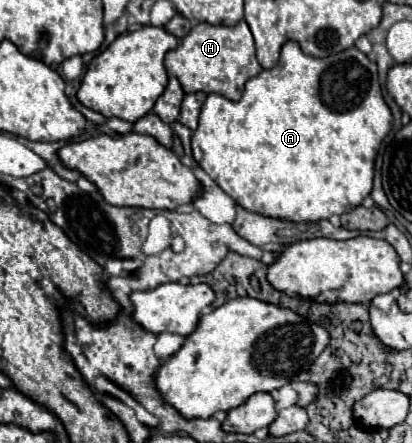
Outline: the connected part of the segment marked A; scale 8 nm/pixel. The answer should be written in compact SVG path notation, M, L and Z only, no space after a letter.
M286 42L280 50L280 60L274 68L262 70L258 76L250 78L246 82L246 90L242 94L242 98L238 102L232 102L220 94L208 94L206 102L202 104L202 112L200 112L200 120L198 120L198 128L192 134L192 154L194 160L198 162L198 166L228 194L232 196L242 208L262 214L262 216L270 216L270 218L282 218L282 220L290 220L290 222L318 222L324 218L330 218L332 214L344 214L354 210L356 206L362 204L362 200L370 194L372 190L372 180L374 180L374 160L376 160L376 152L384 140L384 136L390 132L392 128L392 112L388 108L388 104L382 98L382 90L380 90L380 82L378 82L378 70L376 70L376 62L372 62L366 54L362 54L356 46L326 56L326 58L314 58L308 56L300 50L300 46L296 42Z

